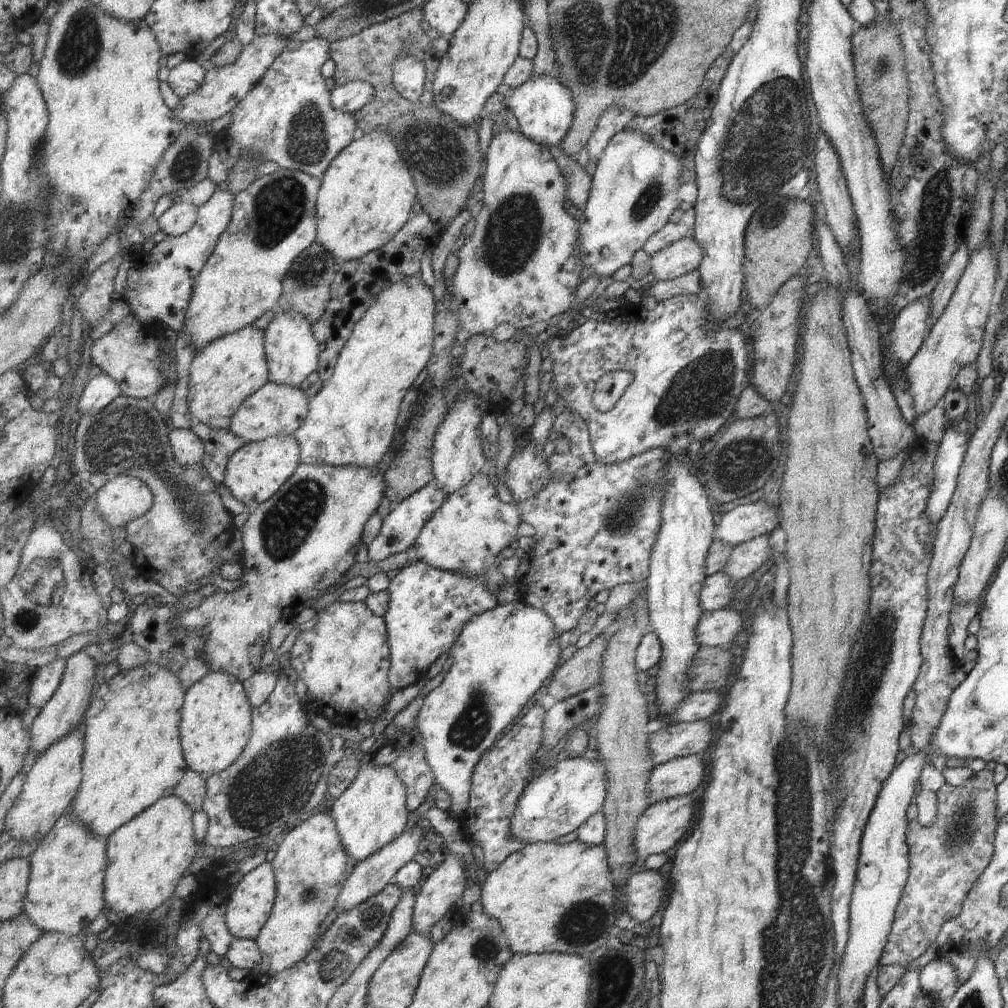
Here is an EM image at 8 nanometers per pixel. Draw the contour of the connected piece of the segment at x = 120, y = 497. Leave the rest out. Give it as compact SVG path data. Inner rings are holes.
M119 475L107 481L97 490L96 499L113 530L145 516L155 502L152 488L133 475Z

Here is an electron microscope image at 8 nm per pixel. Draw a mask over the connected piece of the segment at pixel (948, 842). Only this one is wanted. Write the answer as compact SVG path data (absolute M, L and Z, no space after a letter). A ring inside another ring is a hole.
M984 768L975 771L962 788L938 788L935 793L936 815L933 822L927 826L920 825L915 819L906 822L904 837L908 848L908 875L878 965L899 965L905 972L909 968L909 962L921 956L935 942L941 924L960 913L962 900L987 866L994 851L992 842L998 822L995 821L995 785L991 778L992 771Z

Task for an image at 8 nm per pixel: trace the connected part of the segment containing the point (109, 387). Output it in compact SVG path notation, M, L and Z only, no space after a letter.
M96 370L84 388L77 404L77 410L83 415L94 415L107 408L122 395L117 381L109 374Z

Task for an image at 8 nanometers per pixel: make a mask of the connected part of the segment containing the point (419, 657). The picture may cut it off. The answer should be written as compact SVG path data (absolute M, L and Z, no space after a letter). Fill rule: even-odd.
M427 561L408 562L391 580L390 607L385 614L388 625L388 645L392 652L392 668L389 673L391 692L405 690L407 686L417 684L431 664L447 654L456 643L457 637L463 632L465 625L475 616L493 610L500 604L497 593L488 588L488 581L484 577L468 577L465 574L436 569Z

